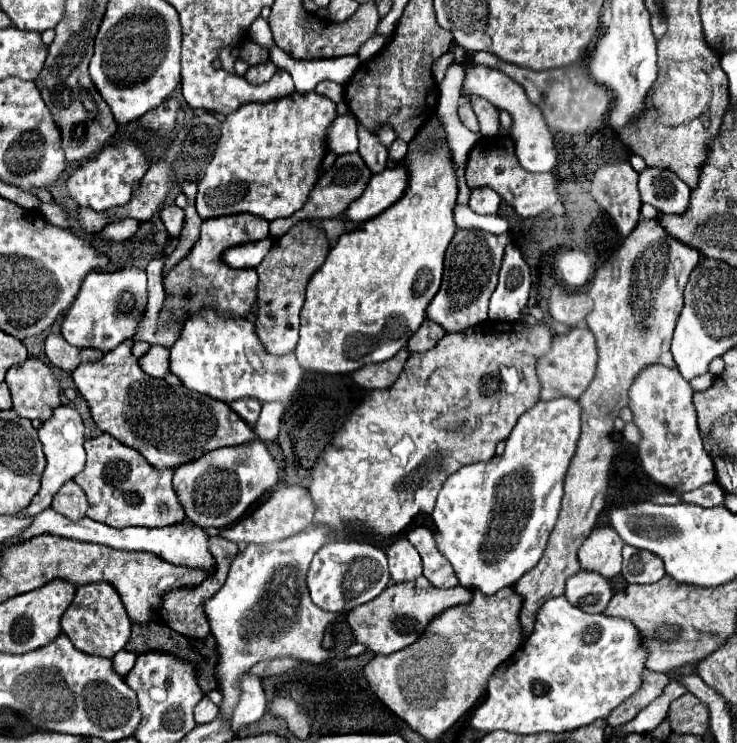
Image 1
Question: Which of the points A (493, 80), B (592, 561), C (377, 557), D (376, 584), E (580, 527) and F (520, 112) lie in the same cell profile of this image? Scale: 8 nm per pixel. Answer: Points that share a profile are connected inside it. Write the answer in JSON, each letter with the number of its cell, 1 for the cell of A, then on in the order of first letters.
{"A":1,"B":2,"C":3,"D":3,"E":4,"F":1}

